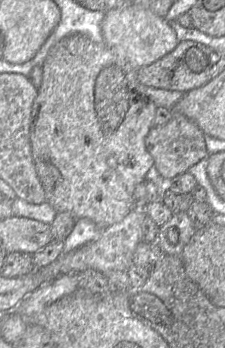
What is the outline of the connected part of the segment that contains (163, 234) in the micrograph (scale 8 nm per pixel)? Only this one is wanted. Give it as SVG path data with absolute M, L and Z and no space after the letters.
M186 212L173 214L169 221L159 227L157 244L164 254L181 256L194 232L194 224Z

